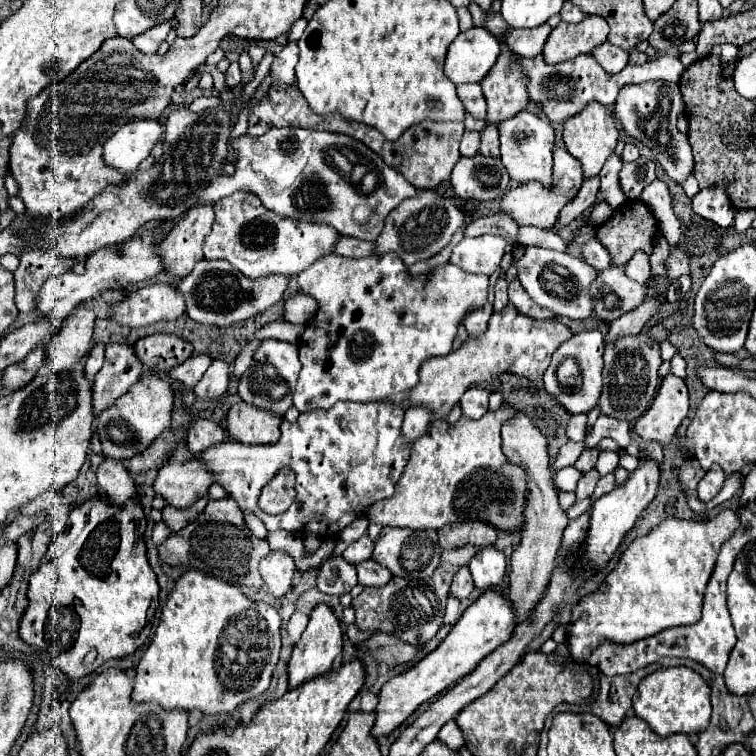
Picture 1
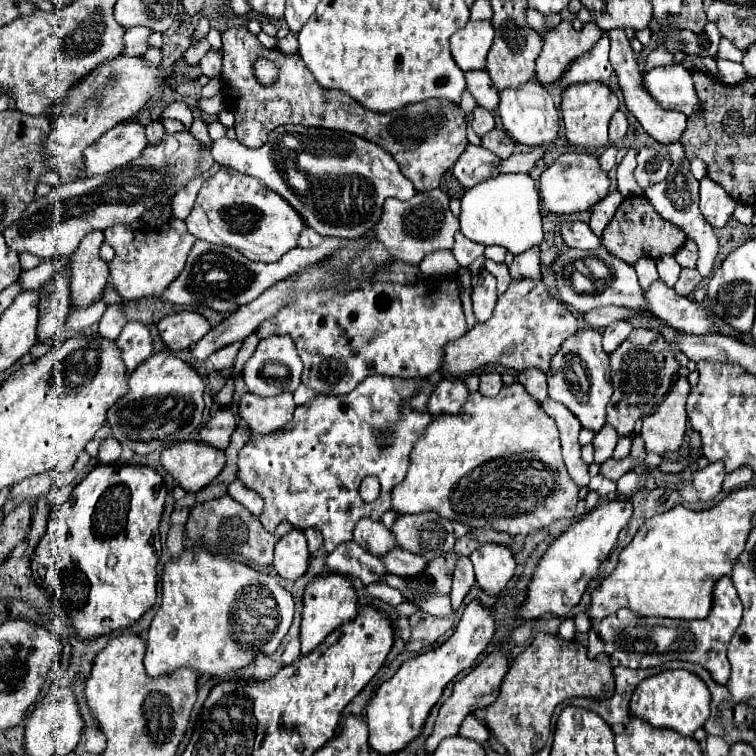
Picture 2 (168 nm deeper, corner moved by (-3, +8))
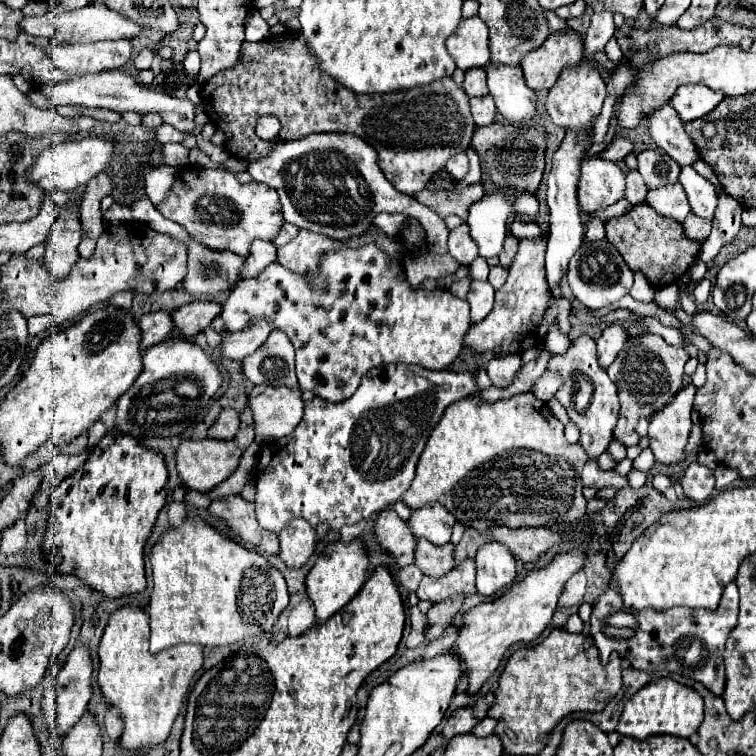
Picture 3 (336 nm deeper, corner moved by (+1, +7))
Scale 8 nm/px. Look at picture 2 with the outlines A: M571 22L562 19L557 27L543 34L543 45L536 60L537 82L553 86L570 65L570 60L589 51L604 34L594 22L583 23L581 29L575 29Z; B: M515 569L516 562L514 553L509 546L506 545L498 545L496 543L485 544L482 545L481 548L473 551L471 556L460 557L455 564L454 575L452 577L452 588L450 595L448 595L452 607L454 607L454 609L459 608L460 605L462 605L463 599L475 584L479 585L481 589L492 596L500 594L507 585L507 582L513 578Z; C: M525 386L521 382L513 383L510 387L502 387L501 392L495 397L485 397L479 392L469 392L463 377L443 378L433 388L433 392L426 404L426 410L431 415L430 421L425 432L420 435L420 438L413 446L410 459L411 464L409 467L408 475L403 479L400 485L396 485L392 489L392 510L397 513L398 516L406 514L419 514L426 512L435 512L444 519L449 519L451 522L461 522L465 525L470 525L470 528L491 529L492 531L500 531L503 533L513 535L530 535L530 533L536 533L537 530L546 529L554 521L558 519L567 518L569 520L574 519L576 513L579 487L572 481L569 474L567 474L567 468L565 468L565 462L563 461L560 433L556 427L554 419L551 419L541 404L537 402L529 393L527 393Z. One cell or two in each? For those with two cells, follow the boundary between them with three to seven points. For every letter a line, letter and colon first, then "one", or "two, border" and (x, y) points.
A: one
B: two, border (470, 556), (469, 559), (476, 583)
C: two, border (470, 392), (465, 400), (465, 404), (458, 411), (451, 414), (441, 413), (432, 418)

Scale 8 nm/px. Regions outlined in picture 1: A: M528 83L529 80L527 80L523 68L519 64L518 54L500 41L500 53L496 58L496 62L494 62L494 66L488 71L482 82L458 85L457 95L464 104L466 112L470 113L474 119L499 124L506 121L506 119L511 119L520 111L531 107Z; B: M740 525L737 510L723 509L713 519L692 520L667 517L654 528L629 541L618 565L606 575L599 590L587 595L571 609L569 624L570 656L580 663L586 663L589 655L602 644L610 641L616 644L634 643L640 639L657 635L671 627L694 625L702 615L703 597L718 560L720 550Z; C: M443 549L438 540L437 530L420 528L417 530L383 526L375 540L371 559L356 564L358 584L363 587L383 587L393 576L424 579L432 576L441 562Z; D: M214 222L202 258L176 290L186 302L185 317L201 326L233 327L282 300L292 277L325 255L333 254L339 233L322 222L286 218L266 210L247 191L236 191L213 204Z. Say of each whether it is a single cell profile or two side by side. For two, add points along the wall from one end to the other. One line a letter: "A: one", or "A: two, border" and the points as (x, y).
A: two, border (480, 82), (480, 88), (486, 102), (485, 119)
B: one
C: two, border (371, 559), (374, 558), (383, 564), (393, 575)
D: two, border (204, 258), (223, 258), (249, 278), (273, 273), (284, 273), (291, 277)

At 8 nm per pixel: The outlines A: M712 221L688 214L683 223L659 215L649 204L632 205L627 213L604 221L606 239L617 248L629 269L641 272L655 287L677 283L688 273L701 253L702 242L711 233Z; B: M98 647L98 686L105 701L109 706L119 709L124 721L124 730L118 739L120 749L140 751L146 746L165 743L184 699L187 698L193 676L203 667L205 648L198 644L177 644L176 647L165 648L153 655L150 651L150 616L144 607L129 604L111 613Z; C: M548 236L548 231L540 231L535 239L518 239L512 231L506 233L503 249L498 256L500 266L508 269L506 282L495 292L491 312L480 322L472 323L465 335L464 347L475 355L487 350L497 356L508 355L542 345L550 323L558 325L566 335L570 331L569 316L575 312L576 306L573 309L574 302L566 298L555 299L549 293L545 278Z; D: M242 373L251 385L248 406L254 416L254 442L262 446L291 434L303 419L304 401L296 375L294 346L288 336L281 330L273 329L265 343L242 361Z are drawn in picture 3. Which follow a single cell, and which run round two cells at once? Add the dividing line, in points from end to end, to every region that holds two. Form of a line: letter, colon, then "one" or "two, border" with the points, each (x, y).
A: two, border (682, 223), (684, 233), (690, 239), (701, 242)
B: one
C: two, border (520, 239), (517, 244), (517, 251), (508, 268)
D: two, border (251, 386), (263, 383), (274, 386), (298, 387)

